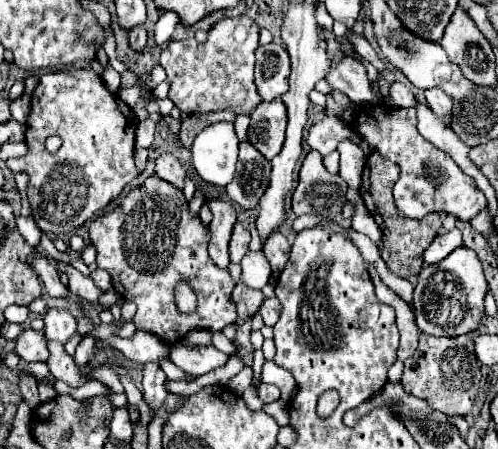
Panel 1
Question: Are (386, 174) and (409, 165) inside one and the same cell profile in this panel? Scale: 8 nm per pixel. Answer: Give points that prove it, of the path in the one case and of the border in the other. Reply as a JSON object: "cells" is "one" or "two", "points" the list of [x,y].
{"cells":"two","points":[[373,152],[379,153],[382,157],[389,159],[399,167],[400,176],[393,187],[393,198],[395,206],[400,212]]}

